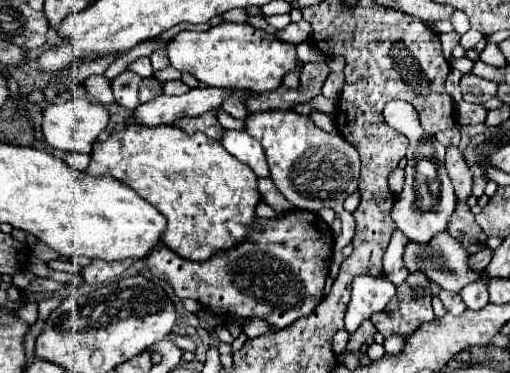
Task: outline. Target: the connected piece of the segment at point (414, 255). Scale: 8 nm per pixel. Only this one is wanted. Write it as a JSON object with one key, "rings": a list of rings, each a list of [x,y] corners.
{"rings":[[[445,231],[435,241],[429,241],[427,245],[415,245],[413,241],[409,241],[405,245],[403,261],[411,273],[415,273],[415,271],[427,273],[427,277],[433,283],[437,283],[441,289],[453,291],[453,293],[459,293],[463,289],[463,285],[469,285],[471,281],[479,281],[479,277],[485,277],[485,271],[475,273],[473,269],[467,269],[467,251],[463,249],[463,245],[459,245],[459,241],[455,241],[455,237],[451,237]]]}

